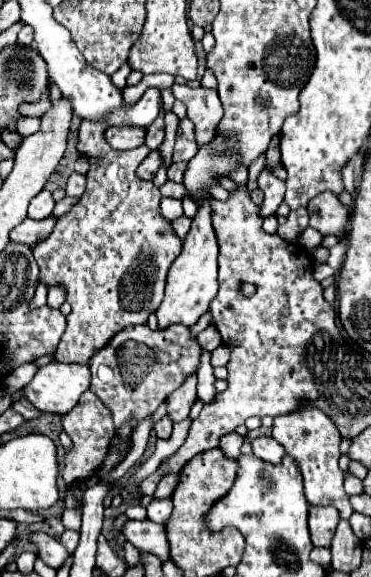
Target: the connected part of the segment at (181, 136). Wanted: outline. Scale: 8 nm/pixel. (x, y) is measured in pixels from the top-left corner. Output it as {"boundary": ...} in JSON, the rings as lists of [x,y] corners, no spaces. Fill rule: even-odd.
{"boundary":[[[184,118],[180,120],[178,132],[176,132],[172,162],[188,162],[196,152],[198,152],[198,142],[194,138],[194,124],[190,122],[190,118]]]}

